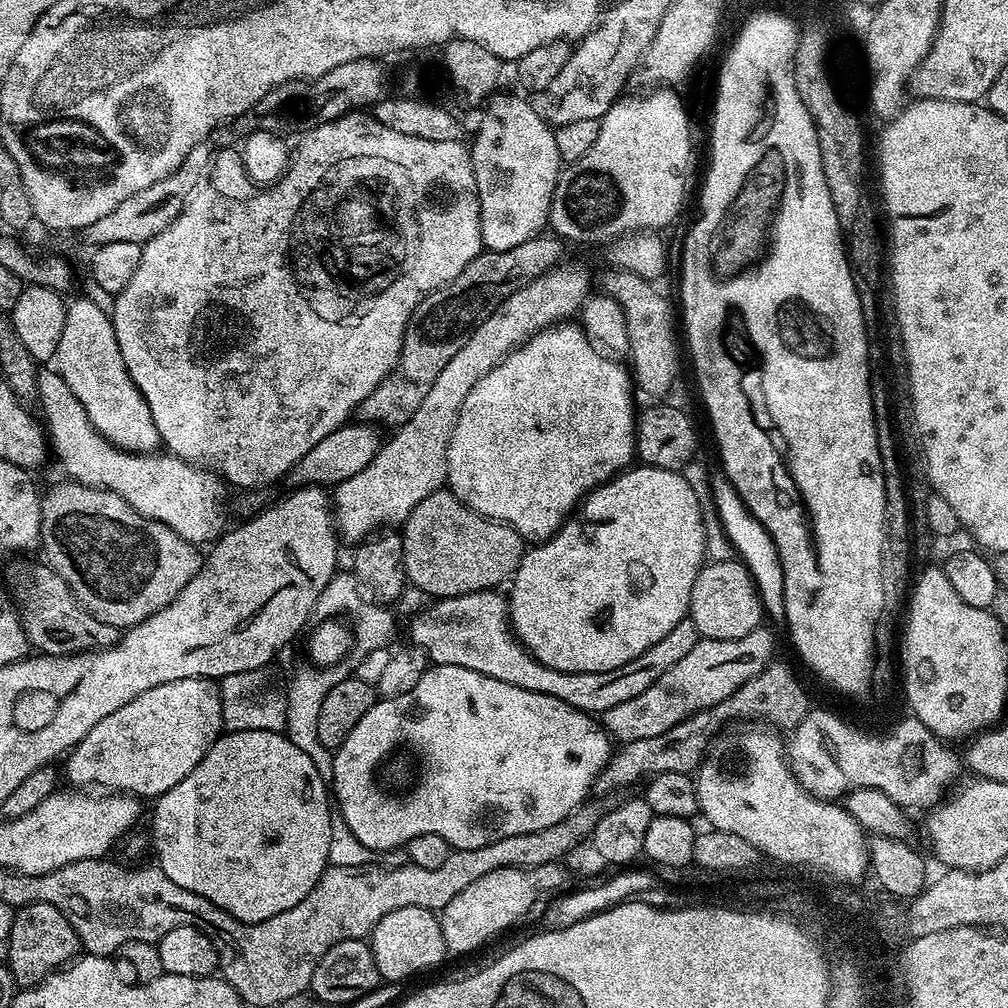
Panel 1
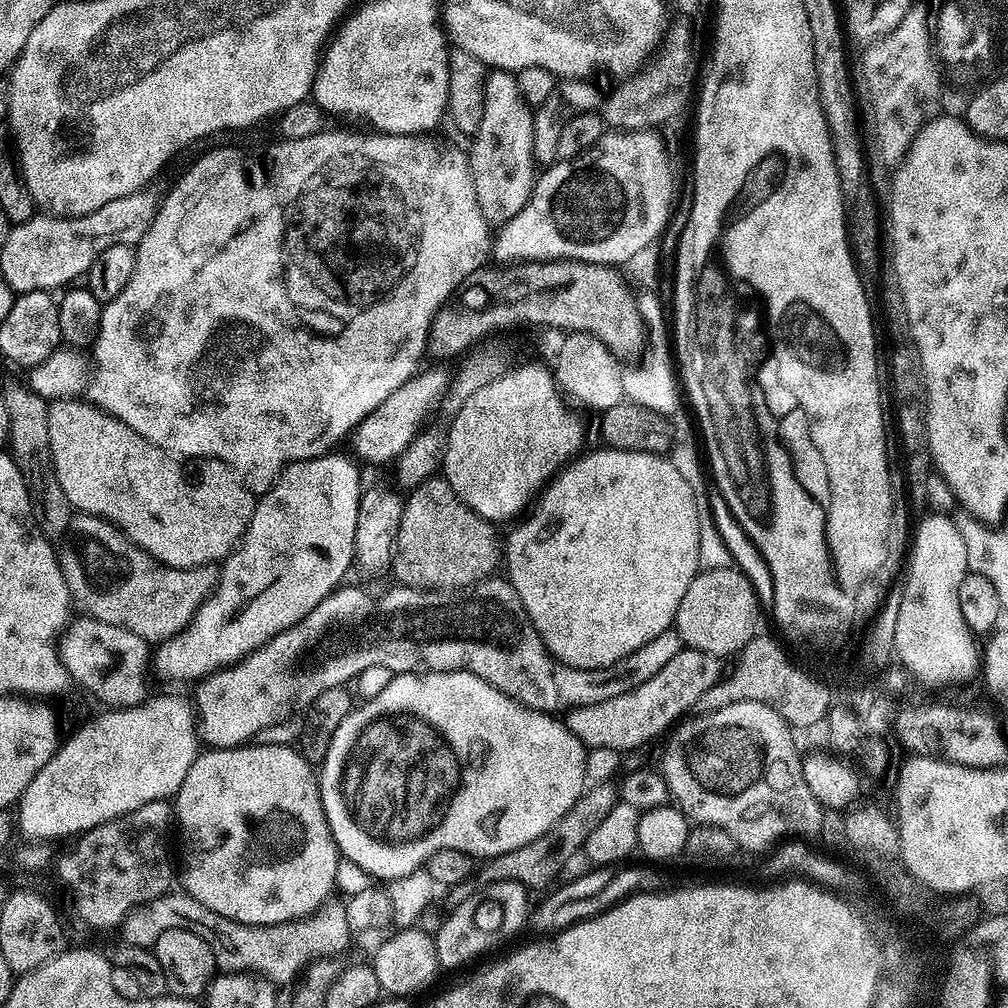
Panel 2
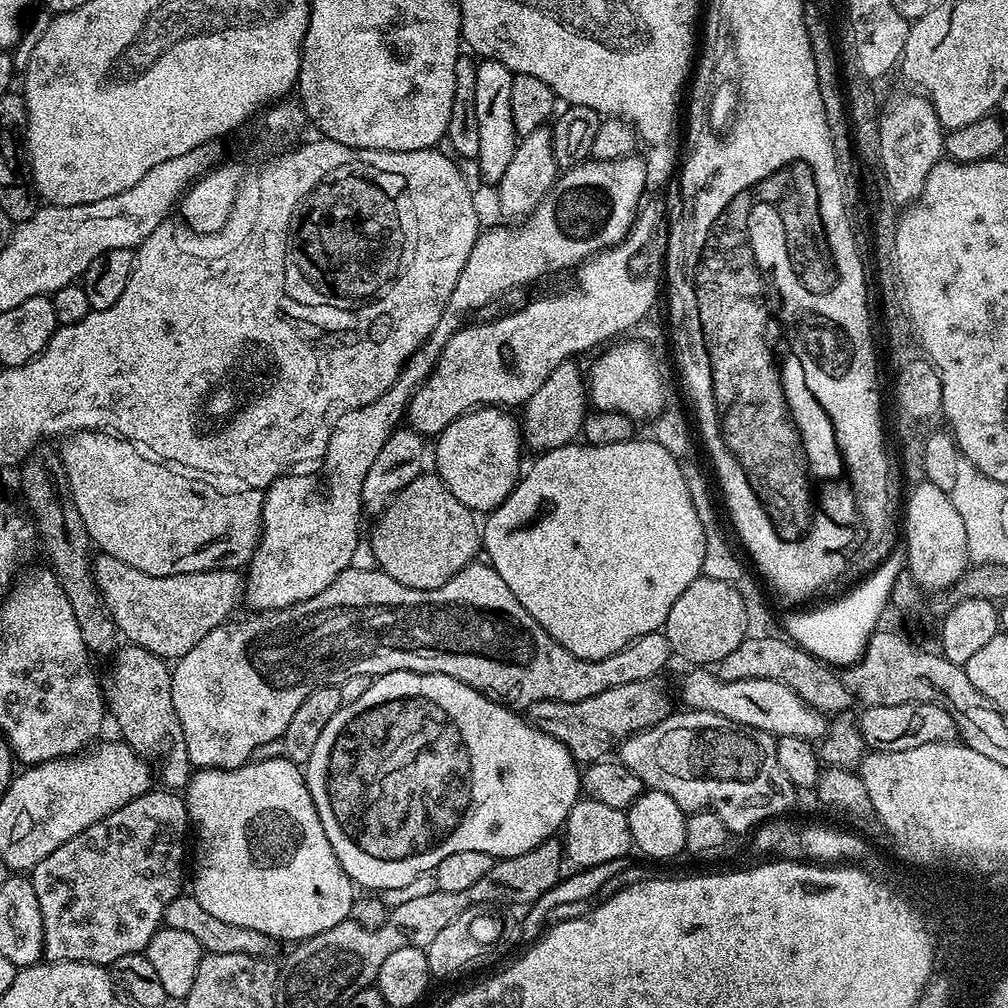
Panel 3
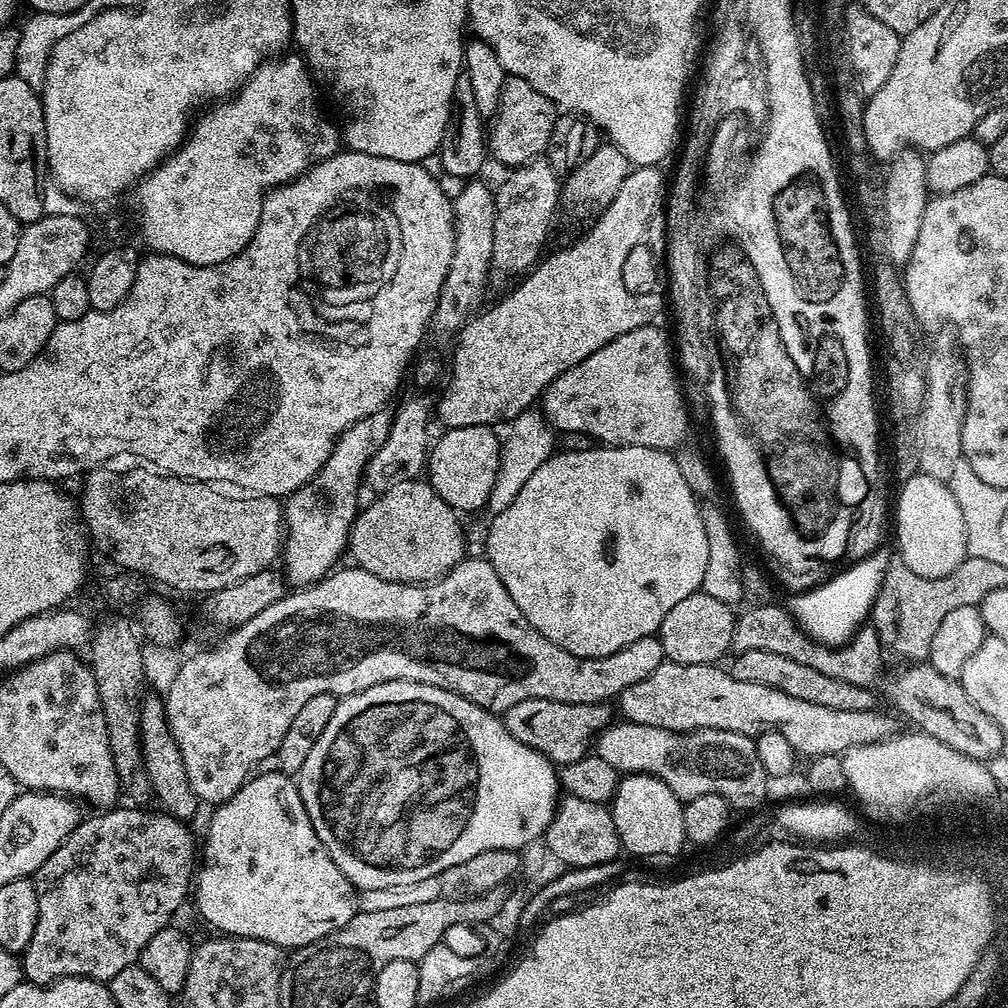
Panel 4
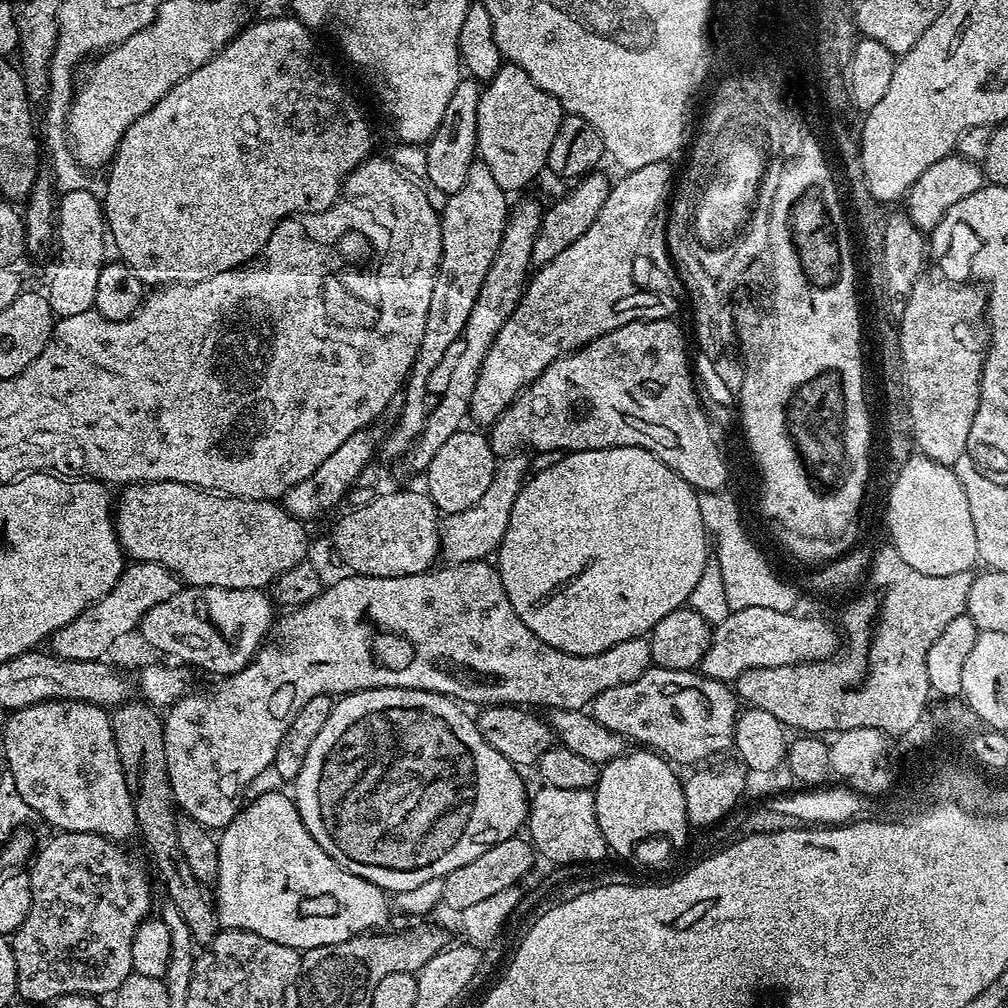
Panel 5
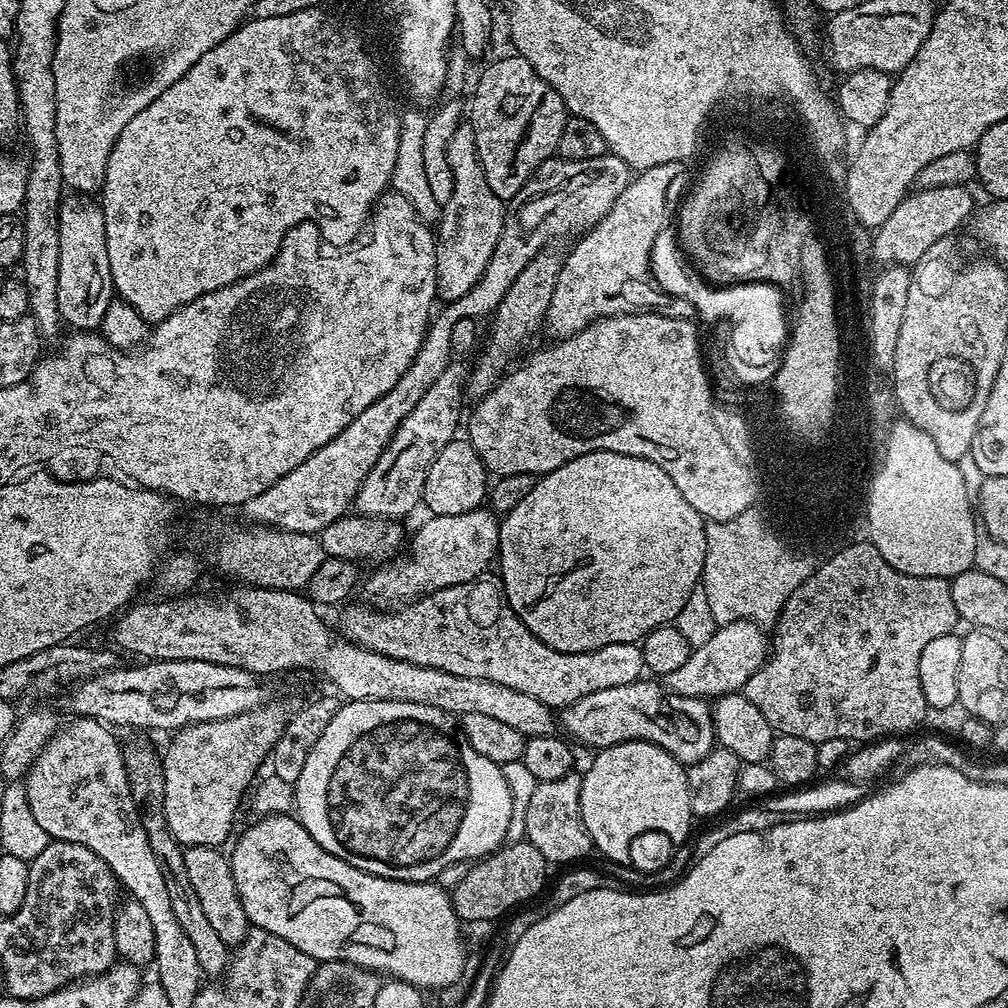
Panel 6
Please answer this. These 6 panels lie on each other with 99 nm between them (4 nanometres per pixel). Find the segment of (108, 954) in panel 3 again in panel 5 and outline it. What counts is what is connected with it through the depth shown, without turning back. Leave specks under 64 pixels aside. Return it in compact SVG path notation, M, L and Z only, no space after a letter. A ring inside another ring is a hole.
M57 831L53 840L44 844L44 849L35 853L30 864L28 877L30 878L30 914L26 914L26 922L18 926L18 930L11 933L12 949L14 950L14 966L18 966L18 982L16 983L17 997L22 1001L29 1000L32 1004L44 1004L57 1000L59 996L94 996L104 998L104 995L114 994L122 982L132 975L130 962L130 946L134 946L134 934L143 920L149 919L152 908L152 884L148 876L123 852L121 845L114 840L107 840L97 832L61 832Z

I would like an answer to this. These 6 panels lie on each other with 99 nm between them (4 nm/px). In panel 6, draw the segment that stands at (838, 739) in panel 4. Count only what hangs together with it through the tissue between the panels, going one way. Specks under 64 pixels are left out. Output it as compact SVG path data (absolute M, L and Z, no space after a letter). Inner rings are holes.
M641 678L626 686L613 686L611 690L597 690L594 694L586 694L586 698L578 698L578 702L566 706L559 713L559 727L563 731L565 728L573 741L576 739L580 744L589 744L592 750L631 740L645 740L657 744L685 766L706 758L716 744L709 701L671 692L663 683L648 679L652 678Z

